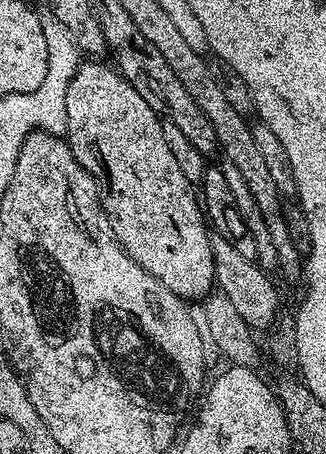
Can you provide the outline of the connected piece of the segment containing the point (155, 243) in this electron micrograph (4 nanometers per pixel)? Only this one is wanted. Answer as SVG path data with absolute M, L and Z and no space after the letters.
M100 63L88 64L92 65L81 64L68 84L66 140L78 163L89 177L96 180L103 220L114 240L131 255L134 263L154 275L154 279L158 279L158 283L165 285L175 297L203 299L213 292L216 279L210 251L210 229L197 190L182 175L174 159L173 145L166 143L161 114L154 108L153 102L131 81L121 77L119 72L96 65Z

